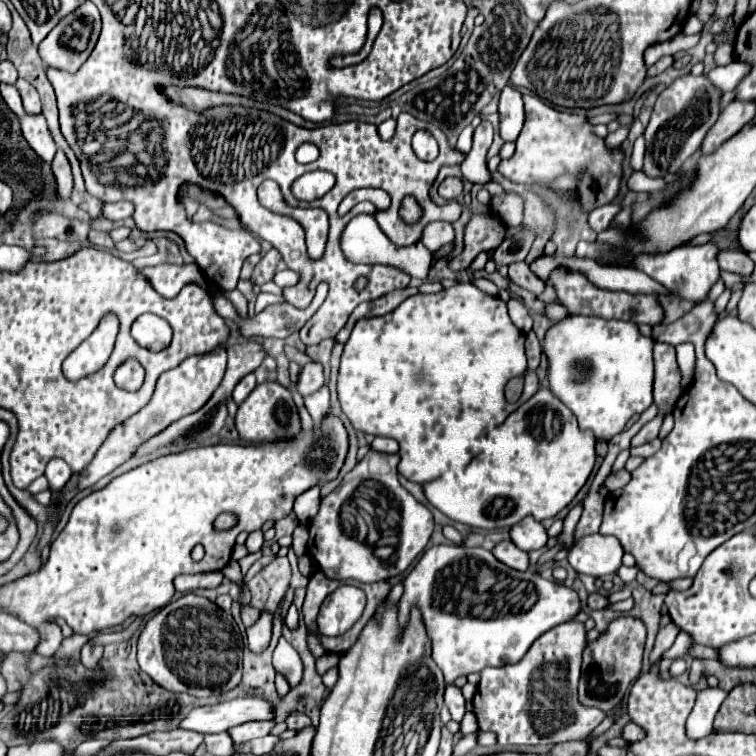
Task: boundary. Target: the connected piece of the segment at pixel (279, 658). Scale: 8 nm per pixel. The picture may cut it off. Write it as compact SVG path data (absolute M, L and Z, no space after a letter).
M280 638L276 650L274 650L274 660L272 666L278 674L282 674L288 682L290 688L298 686L302 682L302 674L304 674L304 664L300 660L300 654L284 640Z

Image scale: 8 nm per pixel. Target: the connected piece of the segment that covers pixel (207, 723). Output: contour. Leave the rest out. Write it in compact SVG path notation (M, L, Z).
M236 698L228 702L218 702L214 706L194 708L180 724L182 730L192 730L200 734L226 732L232 726L252 720L272 720L274 706L268 706L262 698Z

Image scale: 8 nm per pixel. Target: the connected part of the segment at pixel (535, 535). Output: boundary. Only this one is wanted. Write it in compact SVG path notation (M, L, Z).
M528 516L522 522L512 526L510 528L510 538L524 552L540 550L548 542L548 534L546 534L544 526L540 522L536 522L532 516Z

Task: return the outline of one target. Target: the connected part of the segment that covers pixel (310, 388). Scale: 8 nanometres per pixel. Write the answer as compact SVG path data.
M310 362L308 366L302 368L300 384L298 384L298 392L302 396L314 394L322 384L324 384L324 372L322 372L322 366L318 362Z

